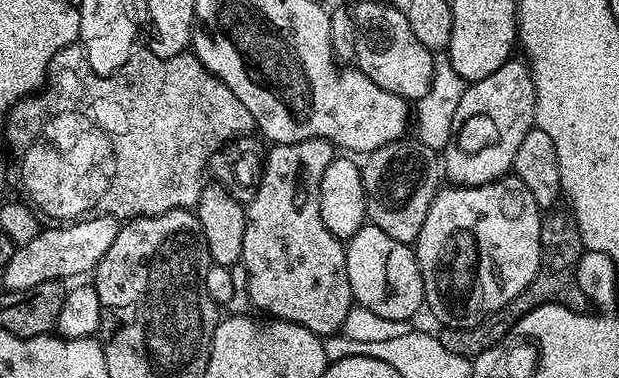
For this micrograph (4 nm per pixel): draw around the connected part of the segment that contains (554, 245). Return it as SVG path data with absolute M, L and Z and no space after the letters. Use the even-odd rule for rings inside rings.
M552 210L541 225L541 261L537 269L537 277L533 277L533 281L529 281L529 285L524 291L517 293L517 297L513 297L513 301L509 301L501 309L489 313L477 325L443 327L438 332L438 336L441 345L445 345L445 349L449 349L449 353L457 353L457 357L475 360L481 353L497 346L511 332L513 325L517 325L517 321L521 321L521 317L525 317L530 311L546 303L556 303L569 308L570 311L580 313L588 310L589 296L583 292L577 281L577 265L585 250L579 226L570 210L559 210Z

